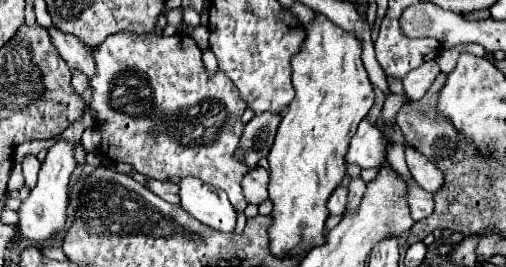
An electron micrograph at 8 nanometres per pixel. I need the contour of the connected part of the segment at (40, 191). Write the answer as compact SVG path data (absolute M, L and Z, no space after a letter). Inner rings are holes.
M57 141L53 147L49 147L41 169L39 169L39 179L35 189L29 193L29 197L21 203L17 209L19 215L19 231L25 239L33 243L45 243L51 235L55 235L59 229L65 227L67 221L67 191L69 191L69 177L75 171L77 163L73 157L75 143L73 141Z

